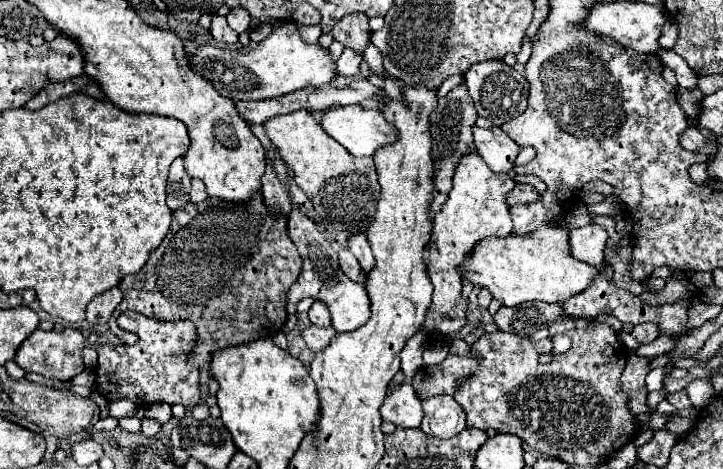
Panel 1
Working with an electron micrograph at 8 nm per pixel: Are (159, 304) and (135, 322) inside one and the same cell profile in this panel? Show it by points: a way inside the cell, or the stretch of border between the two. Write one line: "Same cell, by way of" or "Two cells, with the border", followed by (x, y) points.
Two cells, with the border (136, 342), (139, 337), (135, 333), (121, 329), (117, 323), (119, 315), (122, 315), (125, 311), (133, 310), (142, 313), (145, 317), (169, 322)

